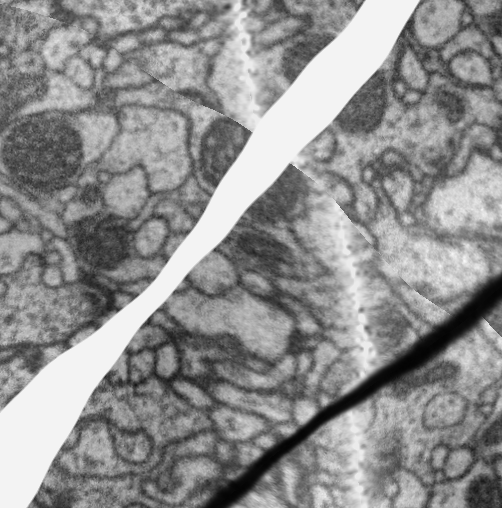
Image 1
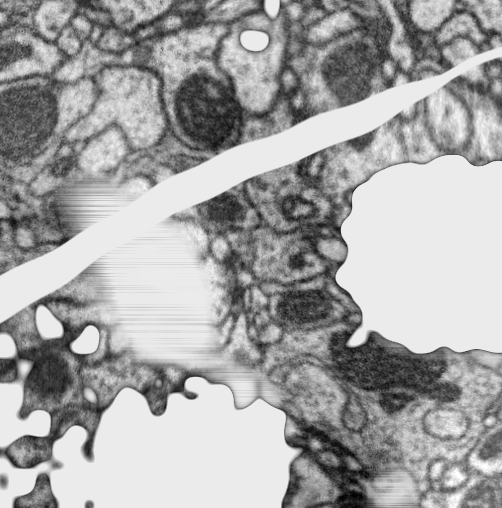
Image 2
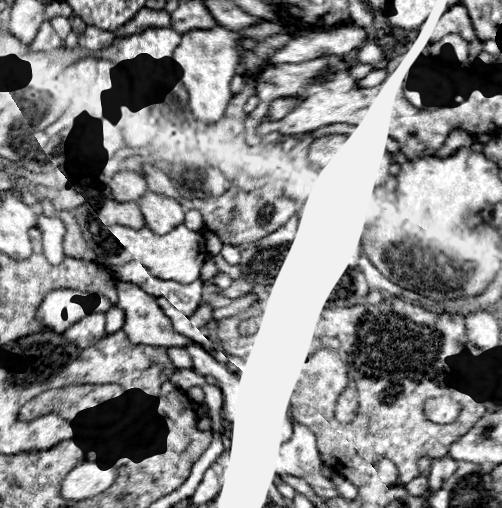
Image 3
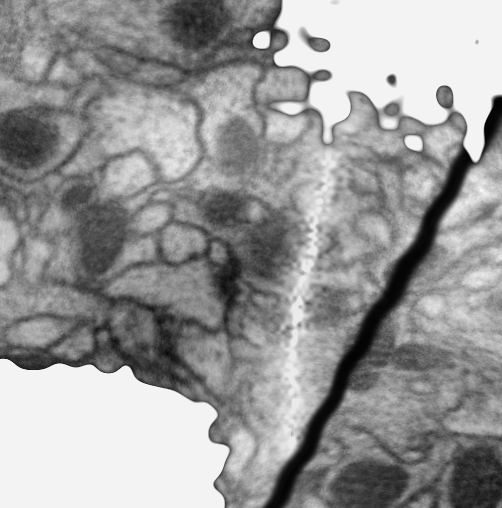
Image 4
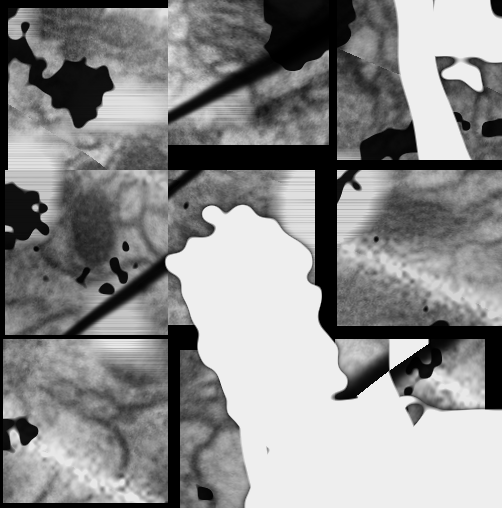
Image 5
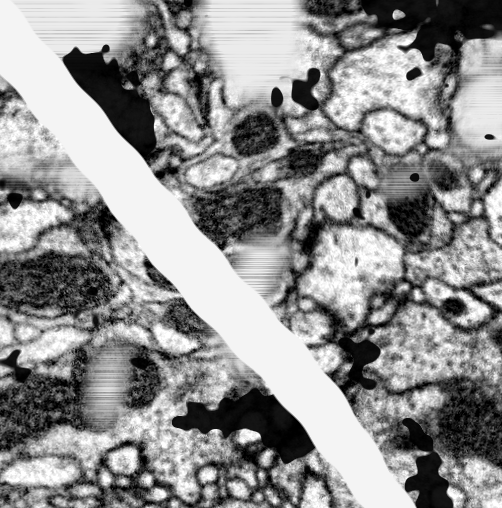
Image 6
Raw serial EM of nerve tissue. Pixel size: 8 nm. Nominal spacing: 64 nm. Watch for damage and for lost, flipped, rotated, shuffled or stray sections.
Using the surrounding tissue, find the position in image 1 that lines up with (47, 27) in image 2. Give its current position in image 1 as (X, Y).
(53, 62)

